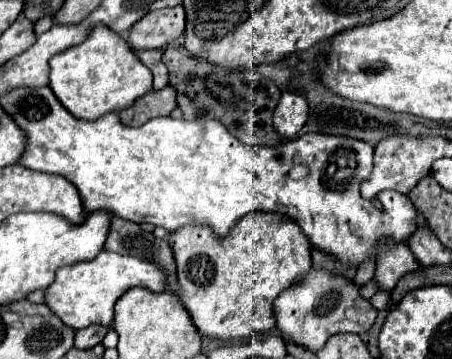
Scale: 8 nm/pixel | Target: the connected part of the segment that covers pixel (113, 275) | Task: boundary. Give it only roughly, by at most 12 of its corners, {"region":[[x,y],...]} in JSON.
{"region":[[103,250],[57,270],[45,304],[65,326],[109,326],[133,286],[165,290],[143,258]]}

